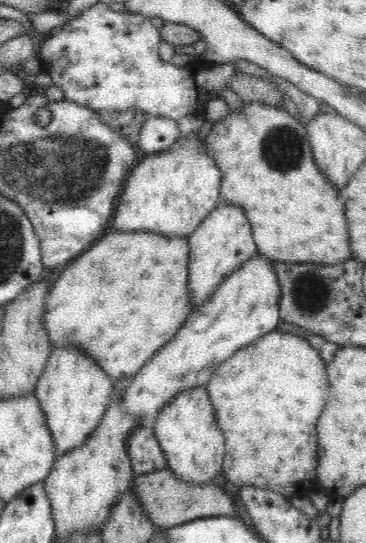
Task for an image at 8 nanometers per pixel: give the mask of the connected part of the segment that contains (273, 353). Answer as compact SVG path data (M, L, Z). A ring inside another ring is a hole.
M275 329L226 358L205 386L227 446L222 468L223 480L239 487L255 486L275 491L286 498L305 494L315 481L315 424L325 406L329 388L327 382L326 364L308 340Z

